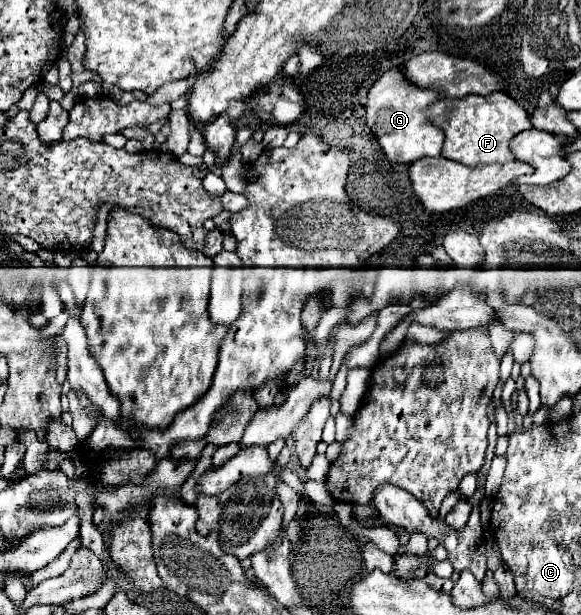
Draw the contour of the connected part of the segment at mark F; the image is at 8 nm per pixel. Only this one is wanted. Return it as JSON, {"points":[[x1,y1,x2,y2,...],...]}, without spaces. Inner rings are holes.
{"points":[[494,92,488,96,468,94,464,98,442,98,426,110,426,118,430,118,430,122,446,134,442,156,470,168,478,164,504,164,514,160,514,154,508,148,510,138,526,128,532,128,526,110,504,92]]}

